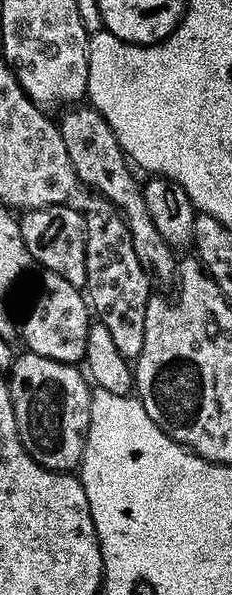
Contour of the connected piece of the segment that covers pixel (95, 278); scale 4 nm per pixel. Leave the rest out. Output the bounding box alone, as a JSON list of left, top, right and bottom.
[85,199,153,359]

